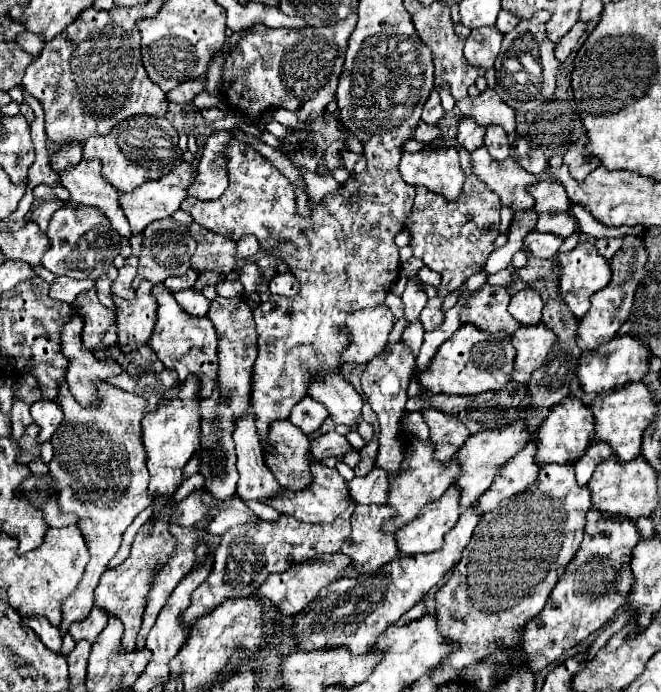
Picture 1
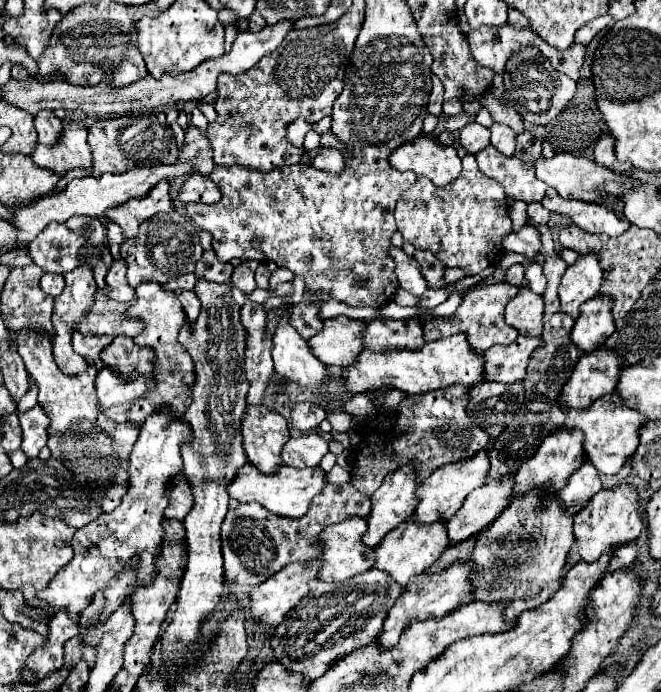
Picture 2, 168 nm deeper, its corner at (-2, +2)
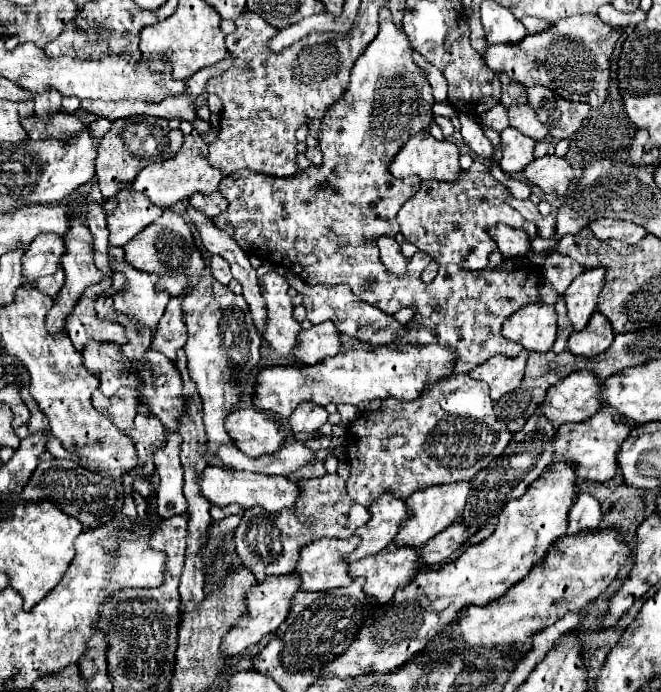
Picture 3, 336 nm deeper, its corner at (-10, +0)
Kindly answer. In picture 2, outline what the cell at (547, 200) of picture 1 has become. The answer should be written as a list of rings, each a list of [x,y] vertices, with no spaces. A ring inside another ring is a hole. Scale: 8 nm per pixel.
[[[554,189],[546,191],[542,205],[548,211],[556,211],[570,217],[572,223],[576,223],[580,229],[588,233],[604,233],[618,237],[630,227],[630,223],[624,217],[618,217],[610,207],[574,199],[562,199]]]

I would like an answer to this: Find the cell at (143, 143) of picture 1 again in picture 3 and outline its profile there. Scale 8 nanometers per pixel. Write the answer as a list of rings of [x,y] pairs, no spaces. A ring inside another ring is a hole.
[[[128,117],[128,119],[116,119],[112,121],[110,131],[102,137],[98,145],[98,157],[96,157],[96,179],[102,195],[108,199],[110,195],[116,195],[118,183],[130,183],[142,167],[150,163],[160,163],[164,155],[170,149],[170,127],[166,119],[160,117]]]

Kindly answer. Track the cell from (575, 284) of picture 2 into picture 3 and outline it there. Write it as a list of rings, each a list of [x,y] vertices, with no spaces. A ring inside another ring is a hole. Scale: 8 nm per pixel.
[[[604,267],[586,269],[566,289],[564,295],[566,295],[566,305],[568,305],[568,319],[576,331],[584,329],[590,315],[596,311],[598,295],[604,287],[604,277],[606,277]]]

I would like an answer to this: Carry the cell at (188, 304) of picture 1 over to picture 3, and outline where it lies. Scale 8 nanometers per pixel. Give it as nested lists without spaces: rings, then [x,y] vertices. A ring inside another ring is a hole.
[[[170,297],[170,303],[158,323],[158,331],[152,339],[152,349],[166,353],[170,361],[176,361],[176,351],[186,343],[186,325],[182,311],[182,297]]]

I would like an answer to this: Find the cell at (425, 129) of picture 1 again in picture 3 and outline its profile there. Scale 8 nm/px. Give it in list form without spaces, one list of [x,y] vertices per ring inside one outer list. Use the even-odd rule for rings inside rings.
[[[498,103],[498,105],[492,107],[490,111],[482,113],[482,115],[478,117],[478,123],[480,123],[482,127],[496,129],[496,131],[506,129],[506,127],[508,127],[508,123],[506,123],[506,107],[504,107],[502,103]]]

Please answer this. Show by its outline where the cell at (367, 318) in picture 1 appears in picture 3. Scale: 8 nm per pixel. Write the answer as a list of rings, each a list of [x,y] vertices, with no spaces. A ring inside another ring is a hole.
[[[332,321],[314,325],[302,331],[302,351],[298,351],[298,361],[304,365],[314,365],[342,351],[342,333]]]

